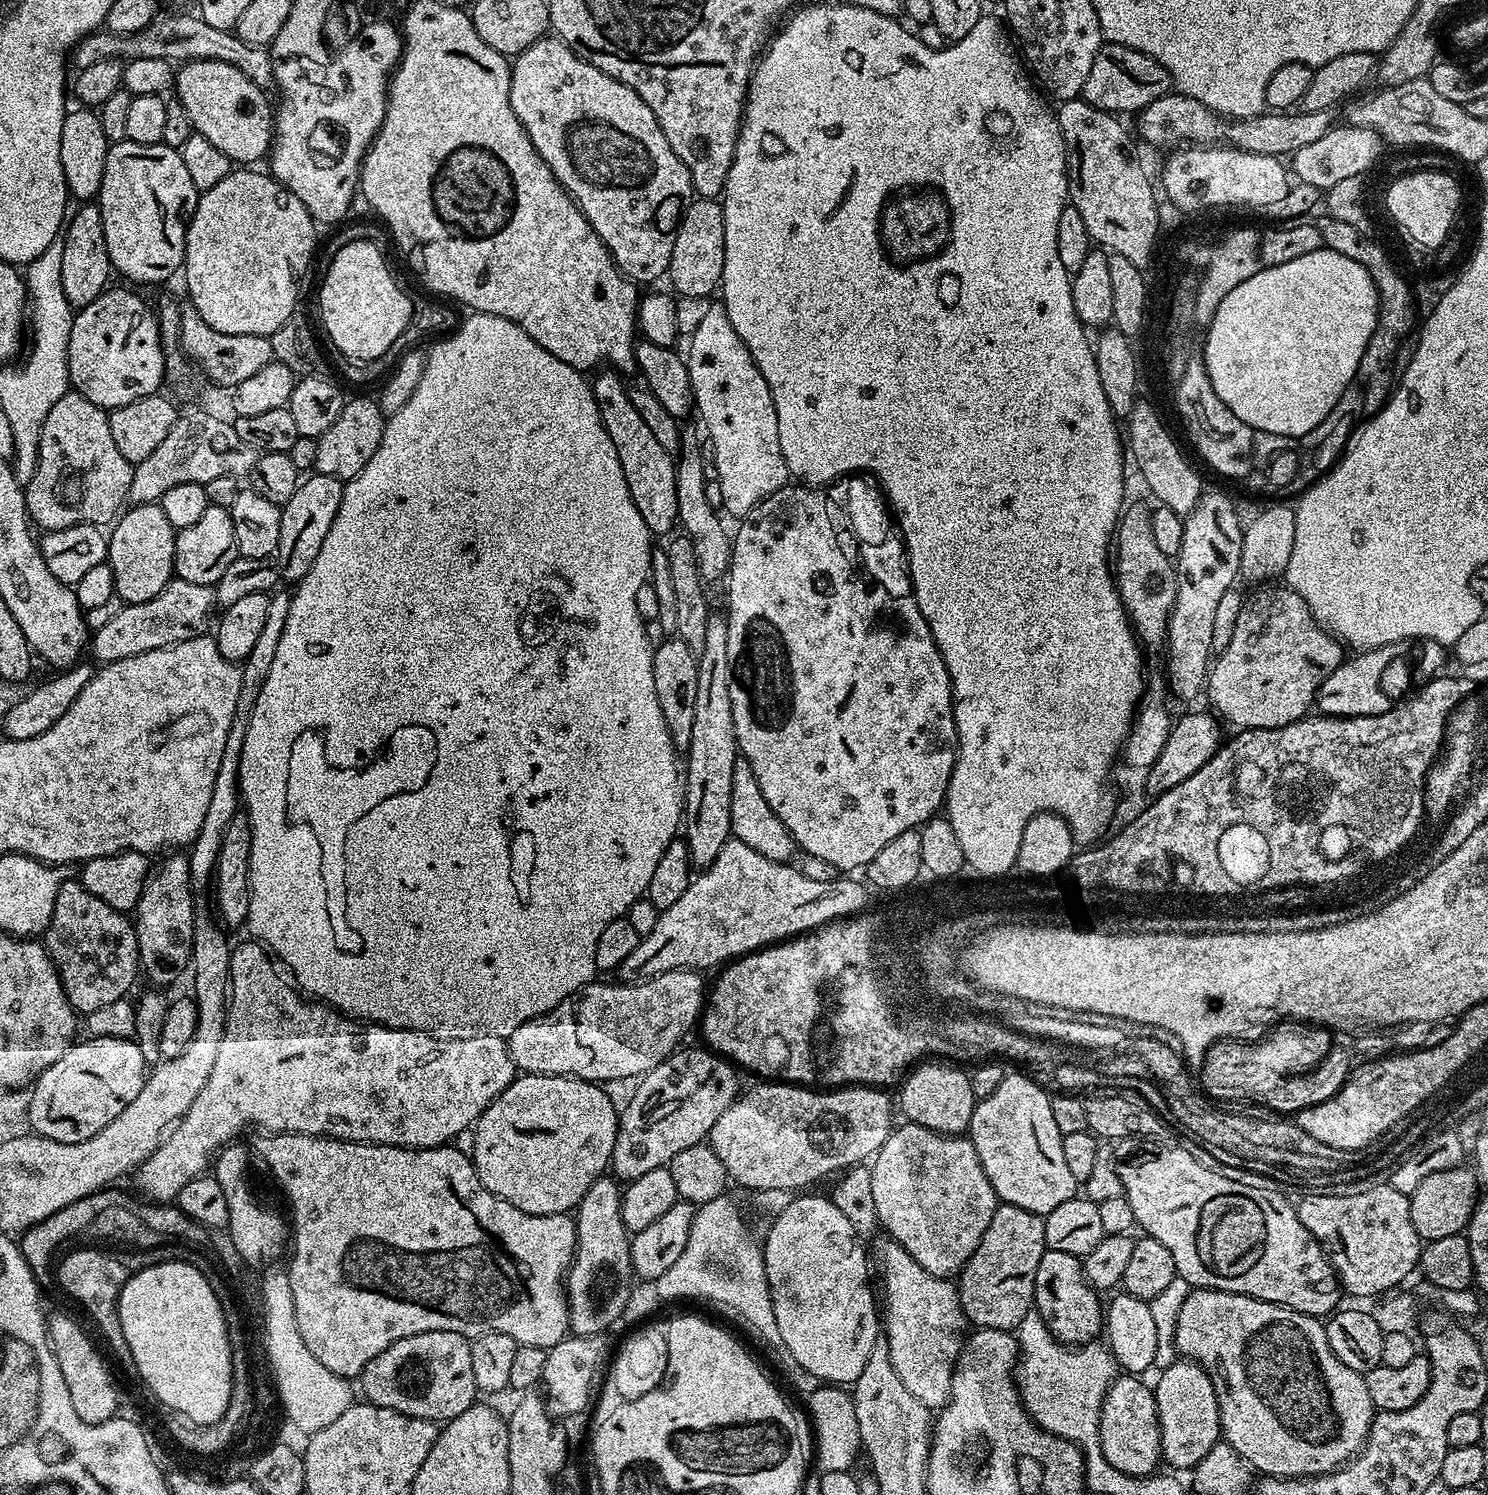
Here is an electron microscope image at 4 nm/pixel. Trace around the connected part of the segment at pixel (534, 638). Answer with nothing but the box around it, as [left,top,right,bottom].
[238,312,682,1040]

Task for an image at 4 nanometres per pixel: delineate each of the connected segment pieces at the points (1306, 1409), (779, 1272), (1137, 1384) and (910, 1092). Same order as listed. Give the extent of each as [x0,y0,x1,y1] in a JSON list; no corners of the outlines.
[[1176,1288,1374,1478],[762,1194,882,1386],[1100,1374,1162,1478],[898,1062,977,1136]]

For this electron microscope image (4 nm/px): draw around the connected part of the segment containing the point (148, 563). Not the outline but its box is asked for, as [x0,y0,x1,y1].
[106,503,177,604]

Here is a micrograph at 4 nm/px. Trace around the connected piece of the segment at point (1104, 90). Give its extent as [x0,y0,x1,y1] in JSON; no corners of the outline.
[1080,43,1172,114]

